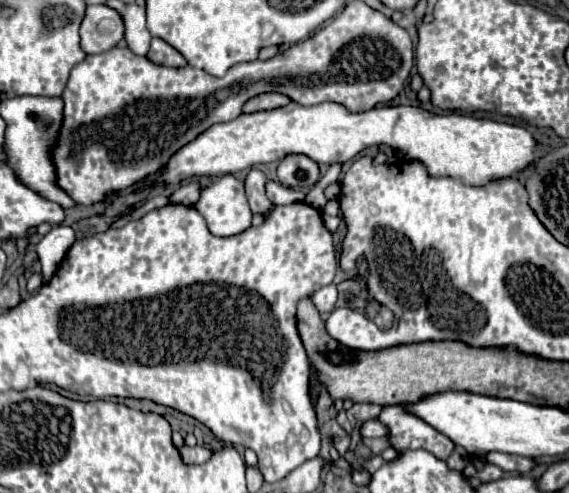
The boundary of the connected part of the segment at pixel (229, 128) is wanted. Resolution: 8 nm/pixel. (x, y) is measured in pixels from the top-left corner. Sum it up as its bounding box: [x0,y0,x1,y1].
[160,101,538,185]

